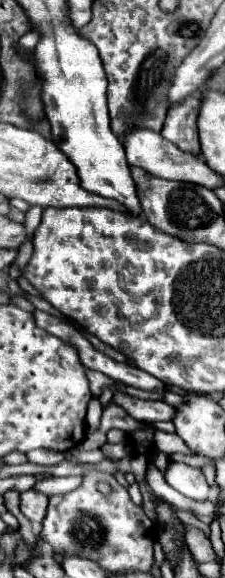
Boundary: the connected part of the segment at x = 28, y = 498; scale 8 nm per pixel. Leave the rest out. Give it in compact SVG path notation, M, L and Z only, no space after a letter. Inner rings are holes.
M25 490L21 492L21 512L31 520L31 522L43 522L45 512L47 512L47 496L39 494L37 490Z

